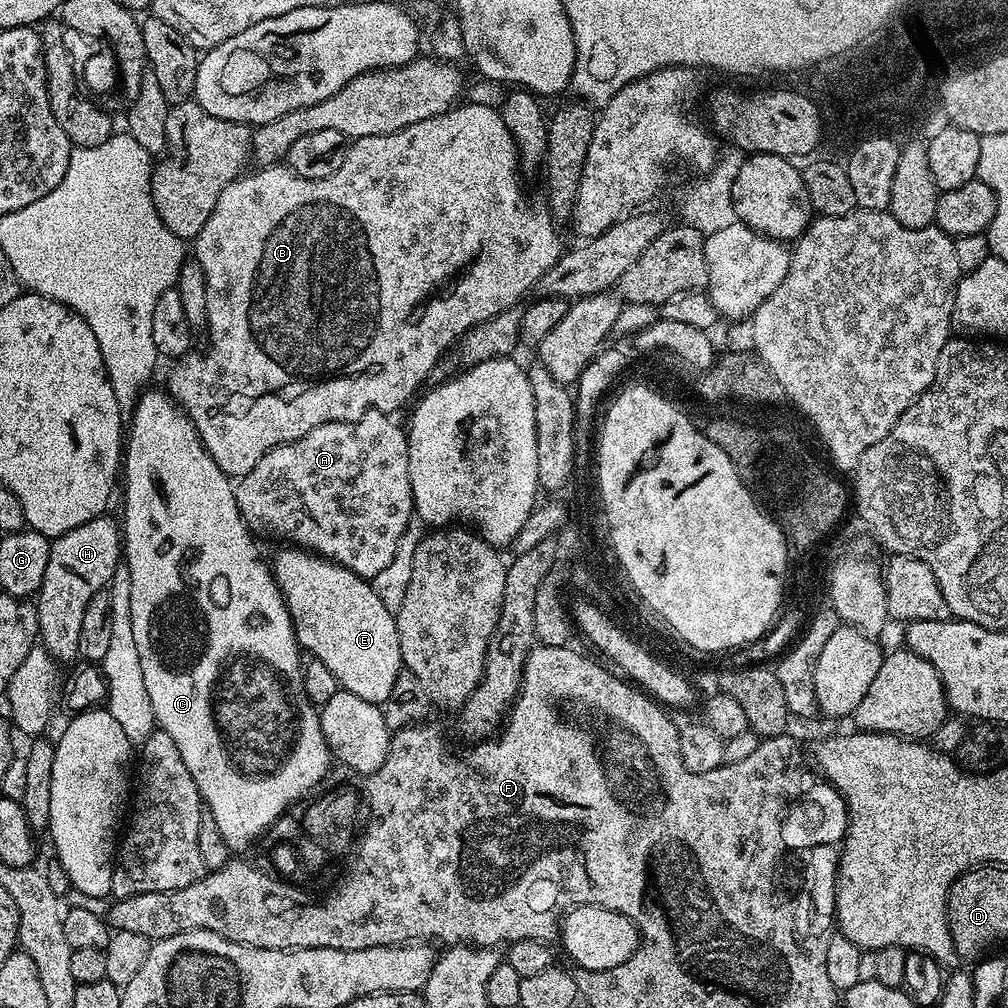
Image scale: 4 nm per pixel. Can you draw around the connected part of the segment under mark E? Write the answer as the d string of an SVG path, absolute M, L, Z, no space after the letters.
M284 546L284 549L276 556L276 564L274 563L274 575L276 585L280 588L280 593L284 595L284 601L288 603L288 612L292 616L292 628L296 631L296 642L300 645L305 653L311 654L315 659L326 662L326 670L330 670L330 674L334 674L337 685L343 691L350 694L358 694L358 698L366 698L366 702L371 704L383 705L386 698L390 698L390 690L394 687L394 678L398 678L398 674L402 670L402 661L400 659L400 643L398 642L398 630L396 629L396 617L390 609L382 606L382 598L378 598L378 594L372 588L371 583L365 577L359 576L351 572L349 568L343 568L340 564L335 564L333 560L326 560L322 556L315 555L305 549L295 546Z

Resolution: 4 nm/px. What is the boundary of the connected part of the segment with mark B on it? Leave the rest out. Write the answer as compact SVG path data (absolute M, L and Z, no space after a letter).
M464 102L450 109L446 114L438 114L434 118L426 118L426 122L414 122L414 126L406 126L402 130L390 133L389 136L355 137L348 144L348 153L344 155L342 166L338 166L338 170L334 170L334 174L330 174L330 178L311 180L310 178L302 178L297 172L293 172L287 166L264 166L256 170L260 172L250 173L251 171L249 171L247 174L241 175L234 182L230 182L226 186L226 190L222 190L222 194L218 198L218 206L214 206L214 214L210 214L210 218L206 218L206 226L202 226L202 230L196 235L194 241L194 247L196 247L194 259L200 263L202 270L206 274L206 314L208 315L206 335L208 335L209 348L205 352L193 350L187 356L179 357L175 361L176 369L168 376L166 391L183 408L185 414L192 419L200 435L200 440L210 454L210 458L214 458L214 462L218 462L218 466L227 476L230 478L245 476L250 470L254 470L254 466L258 466L260 459L270 450L274 450L280 444L294 442L298 438L302 438L310 430L314 430L314 426L322 426L330 422L350 422L351 420L362 418L362 414L373 410L396 414L396 411L408 399L411 401L421 391L420 383L431 374L432 367L439 362L440 352L446 351L451 344L453 347L460 337L469 328L473 328L475 324L486 322L490 318L502 314L507 308L517 307L521 303L519 300L528 291L531 293L535 289L536 284L542 278L542 274L546 274L546 270L550 270L550 266L554 266L560 261L560 257L566 251L566 244L560 241L560 232L556 229L558 227L557 221L549 209L544 206L536 209L528 205L528 200L524 197L523 190L520 189L520 176L516 173L516 167L519 164L522 164L522 160L518 155L516 143L506 122L500 117L499 111L493 106L482 106L481 104Z

